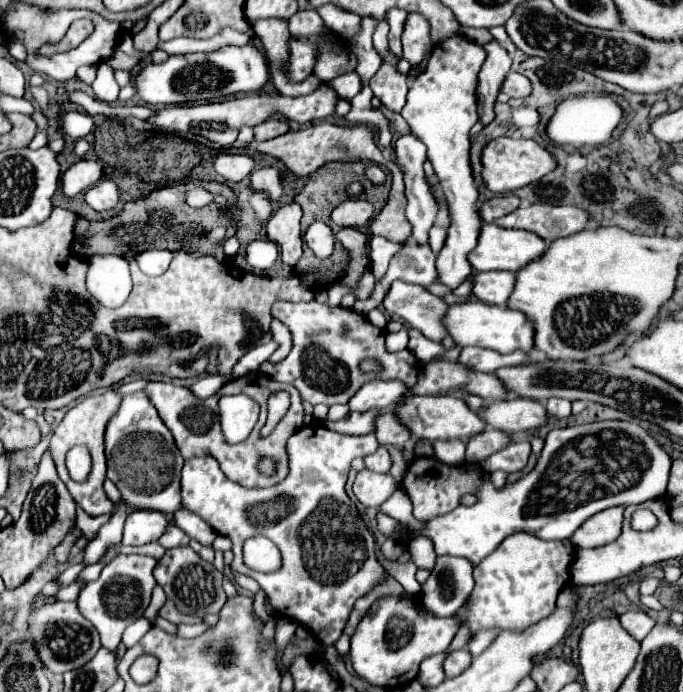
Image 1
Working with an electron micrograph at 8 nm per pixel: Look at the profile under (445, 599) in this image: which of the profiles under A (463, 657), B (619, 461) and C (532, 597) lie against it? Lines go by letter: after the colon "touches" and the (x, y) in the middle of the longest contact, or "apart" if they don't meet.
A: apart
B: touches (457, 556)
C: touches (470, 591)

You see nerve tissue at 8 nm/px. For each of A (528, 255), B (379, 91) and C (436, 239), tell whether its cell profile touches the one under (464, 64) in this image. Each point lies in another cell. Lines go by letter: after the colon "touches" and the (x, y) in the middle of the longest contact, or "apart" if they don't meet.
A: touches (473, 248)
B: touches (405, 98)
C: touches (443, 244)

